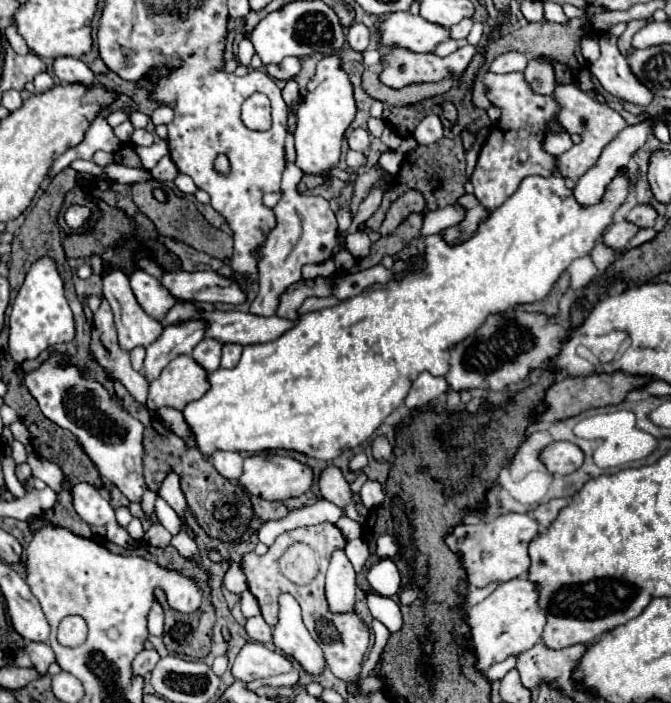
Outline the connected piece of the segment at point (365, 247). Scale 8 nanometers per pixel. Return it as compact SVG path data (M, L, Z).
M355 231L355 233L349 233L347 239L347 249L351 251L353 257L361 259L361 257L367 257L369 255L369 247L371 247L371 241L369 241L369 235L365 231Z

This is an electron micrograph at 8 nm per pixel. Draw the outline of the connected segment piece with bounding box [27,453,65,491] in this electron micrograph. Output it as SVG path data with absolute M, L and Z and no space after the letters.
M31 453L31 455L29 455L27 463L31 465L31 469L33 469L33 475L35 475L35 477L43 479L43 481L53 489L53 491L61 491L63 481L65 481L65 475L63 475L63 471L61 471L61 467L59 467L59 465L51 463L51 461L47 461L47 459L43 459L43 457L39 457L39 455L35 455L35 453Z

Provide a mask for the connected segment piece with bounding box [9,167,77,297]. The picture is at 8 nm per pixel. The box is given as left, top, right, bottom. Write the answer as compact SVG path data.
M65 167L61 173L57 173L51 181L51 185L47 187L47 191L39 197L39 201L35 203L35 207L31 209L31 213L25 217L25 223L21 227L21 233L19 237L13 241L13 253L11 253L11 267L9 267L9 283L11 283L11 297L15 297L15 293L19 291L19 285L23 283L23 277L27 273L27 267L43 257L43 255L49 255L49 257L55 257L57 265L61 271L69 271L67 269L67 259L65 259L65 253L63 253L63 247L61 247L61 231L57 229L57 215L61 211L61 205L63 205L63 199L65 199L65 193L71 191L75 187L75 171L71 167Z

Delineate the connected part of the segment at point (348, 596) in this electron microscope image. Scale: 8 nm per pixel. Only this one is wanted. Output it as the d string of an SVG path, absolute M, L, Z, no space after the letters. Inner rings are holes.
M337 549L331 557L325 581L325 597L331 613L349 613L355 605L355 571L347 561L343 549Z

